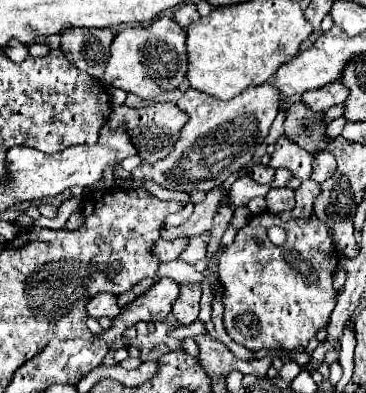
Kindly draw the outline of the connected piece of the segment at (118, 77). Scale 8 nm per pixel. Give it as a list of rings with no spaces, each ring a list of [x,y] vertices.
[[[168,17],[156,19],[148,27],[126,27],[112,41],[112,57],[106,65],[102,79],[108,87],[136,93],[142,99],[154,99],[164,91],[172,91],[184,81],[184,75],[186,75],[186,45],[184,45],[184,41],[186,41],[186,31],[174,19],[168,19]]]

